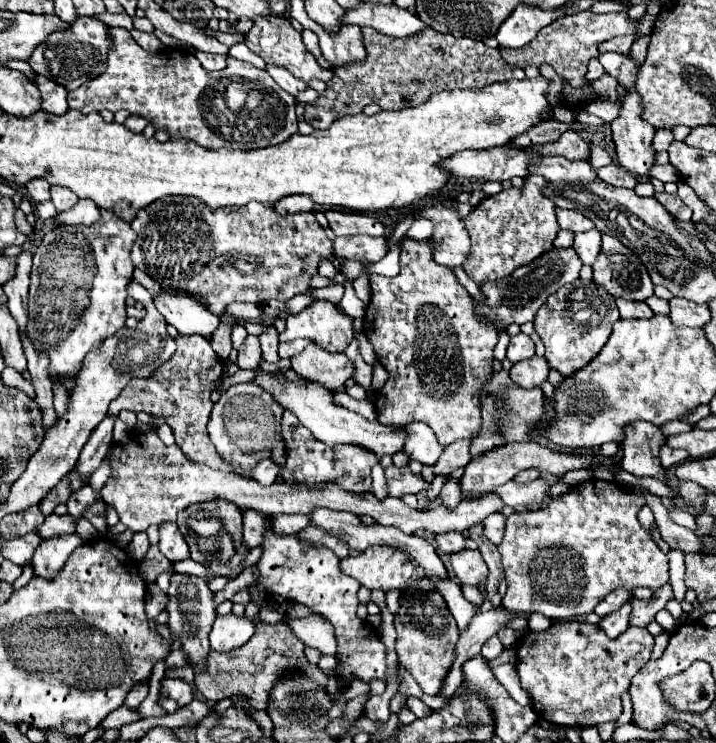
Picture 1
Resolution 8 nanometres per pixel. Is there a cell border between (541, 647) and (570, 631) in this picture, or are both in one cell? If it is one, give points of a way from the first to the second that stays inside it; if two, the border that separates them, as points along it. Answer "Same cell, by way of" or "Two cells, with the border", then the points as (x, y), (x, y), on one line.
Same cell, by way of (555, 637)

